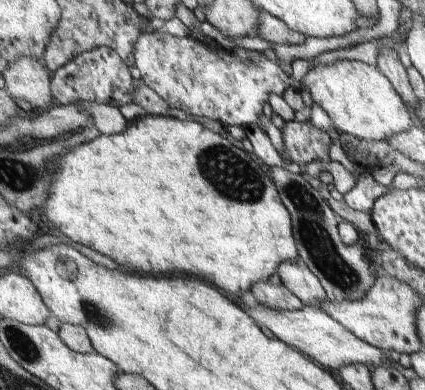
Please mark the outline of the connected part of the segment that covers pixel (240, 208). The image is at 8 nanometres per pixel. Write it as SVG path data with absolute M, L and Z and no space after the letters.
M147 115L130 121L131 126L127 132L121 134L99 136L97 140L85 142L73 150L67 150L63 156L63 168L53 176L53 186L51 186L51 196L47 200L47 205L43 214L49 218L49 224L55 224L60 232L65 232L67 237L75 242L81 242L85 246L91 246L99 250L101 254L135 268L145 274L178 275L187 274L208 281L221 289L229 297L239 300L243 294L253 291L253 286L257 282L271 280L275 274L280 275L279 268L285 262L300 262L301 254L295 231L293 228L293 218L289 208L281 198L281 192L271 176L271 167L260 161L253 153L246 152L245 149L235 146L229 141L226 134L221 135L201 122L191 122L190 120L179 120L169 115Z

